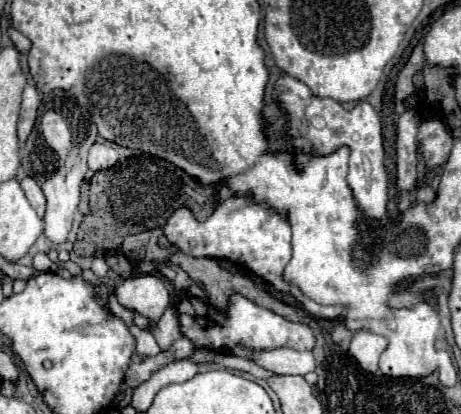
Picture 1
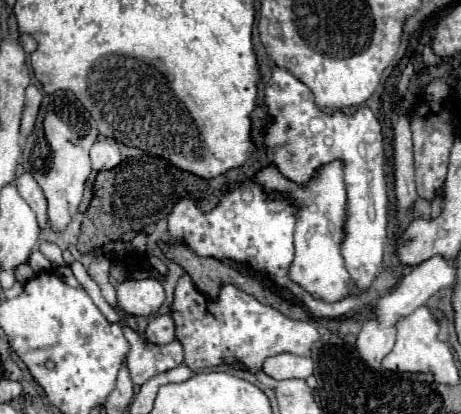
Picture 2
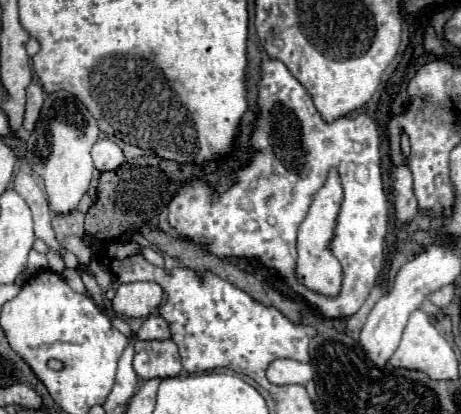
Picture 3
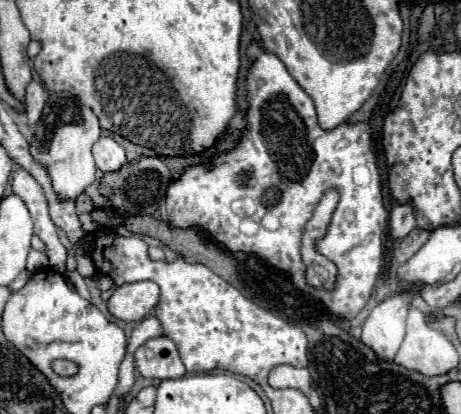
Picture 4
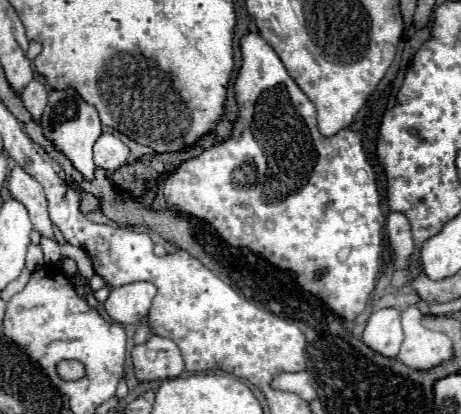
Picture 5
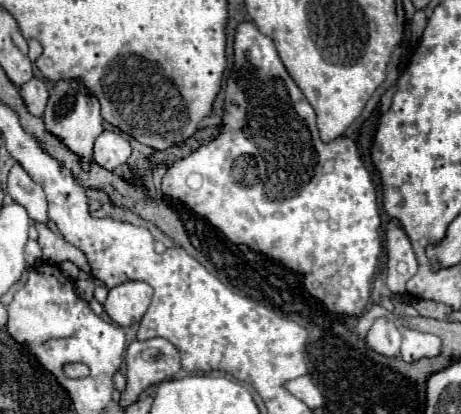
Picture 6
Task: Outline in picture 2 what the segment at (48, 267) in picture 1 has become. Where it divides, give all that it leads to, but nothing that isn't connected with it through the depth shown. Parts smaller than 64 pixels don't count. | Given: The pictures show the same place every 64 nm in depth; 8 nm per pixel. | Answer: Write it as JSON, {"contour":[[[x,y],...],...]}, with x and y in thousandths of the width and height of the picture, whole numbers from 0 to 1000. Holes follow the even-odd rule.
{"contour":[[[82,604],[65,614],[61,638],[69,643],[69,652],[74,652],[78,662],[87,662],[87,657],[108,657],[108,652],[113,652],[113,633],[108,633],[104,623],[95,623],[91,609],[82,609]]]}

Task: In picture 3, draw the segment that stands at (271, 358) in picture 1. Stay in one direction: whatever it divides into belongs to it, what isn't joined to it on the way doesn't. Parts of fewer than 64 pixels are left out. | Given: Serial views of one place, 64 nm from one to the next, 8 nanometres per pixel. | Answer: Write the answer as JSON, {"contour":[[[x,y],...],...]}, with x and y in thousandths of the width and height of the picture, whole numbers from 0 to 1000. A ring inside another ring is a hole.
{"contour":[[[607,865],[581,884],[581,918],[590,928],[664,928],[677,913],[677,889],[664,874]]]}

